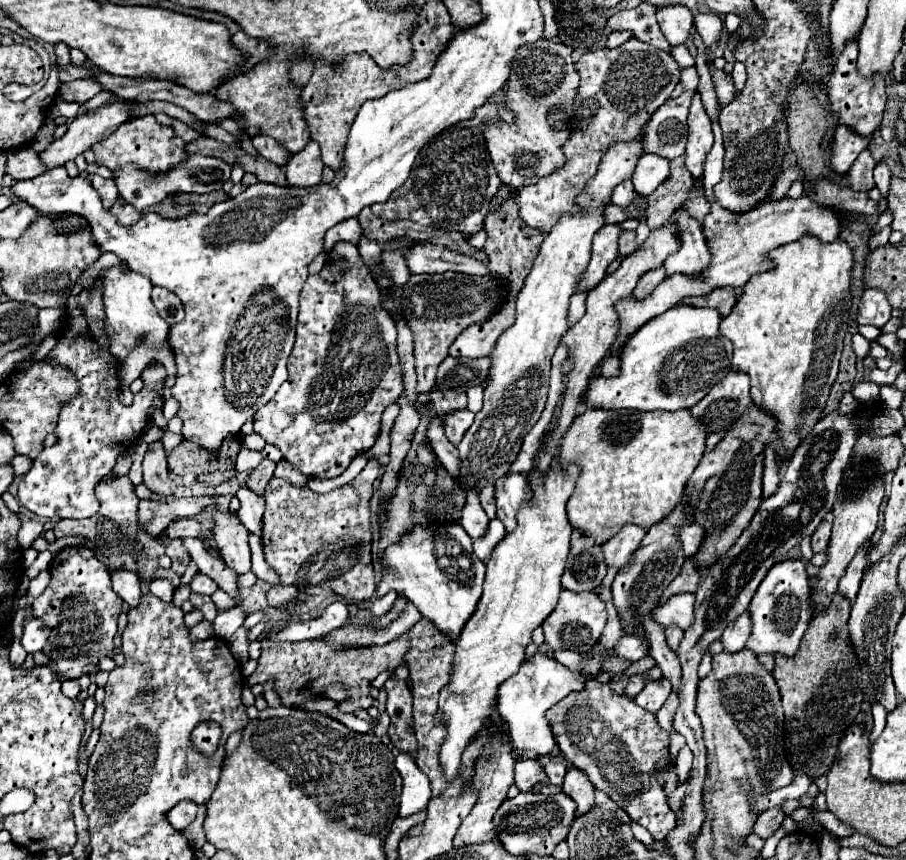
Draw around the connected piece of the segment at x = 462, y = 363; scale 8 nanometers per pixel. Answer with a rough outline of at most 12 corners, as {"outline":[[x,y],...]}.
{"outline":[[447,356],[437,386],[485,386],[489,358]]}

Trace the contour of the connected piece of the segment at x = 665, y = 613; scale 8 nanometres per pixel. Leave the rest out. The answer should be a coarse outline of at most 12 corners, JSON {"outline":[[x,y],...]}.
{"outline":[[675,594],[657,602],[651,616],[663,628],[693,622],[693,594]]}

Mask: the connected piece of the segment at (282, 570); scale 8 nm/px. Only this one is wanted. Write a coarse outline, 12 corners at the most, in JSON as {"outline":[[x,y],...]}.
{"outline":[[377,460],[327,494],[271,478],[265,560],[309,596],[375,594]]}

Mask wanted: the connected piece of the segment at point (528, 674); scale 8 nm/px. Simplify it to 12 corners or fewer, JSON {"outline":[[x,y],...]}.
{"outline":[[595,646],[581,670],[535,652],[497,690],[513,746],[553,752],[547,710],[603,672]]}

